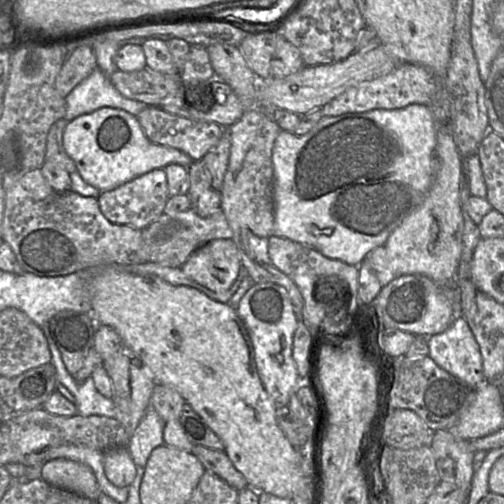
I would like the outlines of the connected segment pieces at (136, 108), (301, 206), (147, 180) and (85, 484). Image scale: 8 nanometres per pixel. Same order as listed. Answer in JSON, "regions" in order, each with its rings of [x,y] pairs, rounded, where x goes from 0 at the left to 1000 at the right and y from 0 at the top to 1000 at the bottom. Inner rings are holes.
{"regions":[[[[196,135],[157,165],[129,198],[127,234],[135,242],[204,212],[242,216],[266,230],[274,230],[292,212],[288,204],[242,190]]],[[[817,204],[792,216],[740,216],[726,222],[641,230],[609,264],[599,268],[558,258],[544,282],[540,302],[544,337],[542,466],[615,490],[653,514],[712,528],[738,496],[764,486],[774,464],[839,401],[849,385],[871,335],[865,310],[865,262],[867,242],[859,218],[851,208],[837,204]]],[[[327,333],[302,337],[226,377],[202,381],[192,393],[202,425],[222,442],[284,456],[321,425],[333,399],[333,361]]],[[[133,909],[91,917],[83,929],[83,950],[181,992],[192,992],[204,978],[177,925]]]]}

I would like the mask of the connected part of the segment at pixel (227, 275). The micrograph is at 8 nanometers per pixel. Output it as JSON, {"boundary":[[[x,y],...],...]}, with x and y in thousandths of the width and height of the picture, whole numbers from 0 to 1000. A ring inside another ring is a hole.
{"boundary":[[[460,474],[423,476],[387,498],[363,524],[363,542],[411,573],[450,577],[480,528],[468,482]]]}

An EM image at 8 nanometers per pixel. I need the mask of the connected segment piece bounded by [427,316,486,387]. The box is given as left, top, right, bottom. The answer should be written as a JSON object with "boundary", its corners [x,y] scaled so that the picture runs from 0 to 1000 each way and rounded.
{"boundary":[[[909,629],[877,661],[847,671],[851,708],[877,732],[946,768],[964,756],[950,685],[925,633]]]}

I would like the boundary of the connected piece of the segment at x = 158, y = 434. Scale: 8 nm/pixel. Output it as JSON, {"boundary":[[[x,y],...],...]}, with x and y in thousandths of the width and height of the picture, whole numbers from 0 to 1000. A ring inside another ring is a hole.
{"boundary":[[[298,802],[252,887],[270,925],[288,929],[302,895],[325,881],[325,843]]]}

